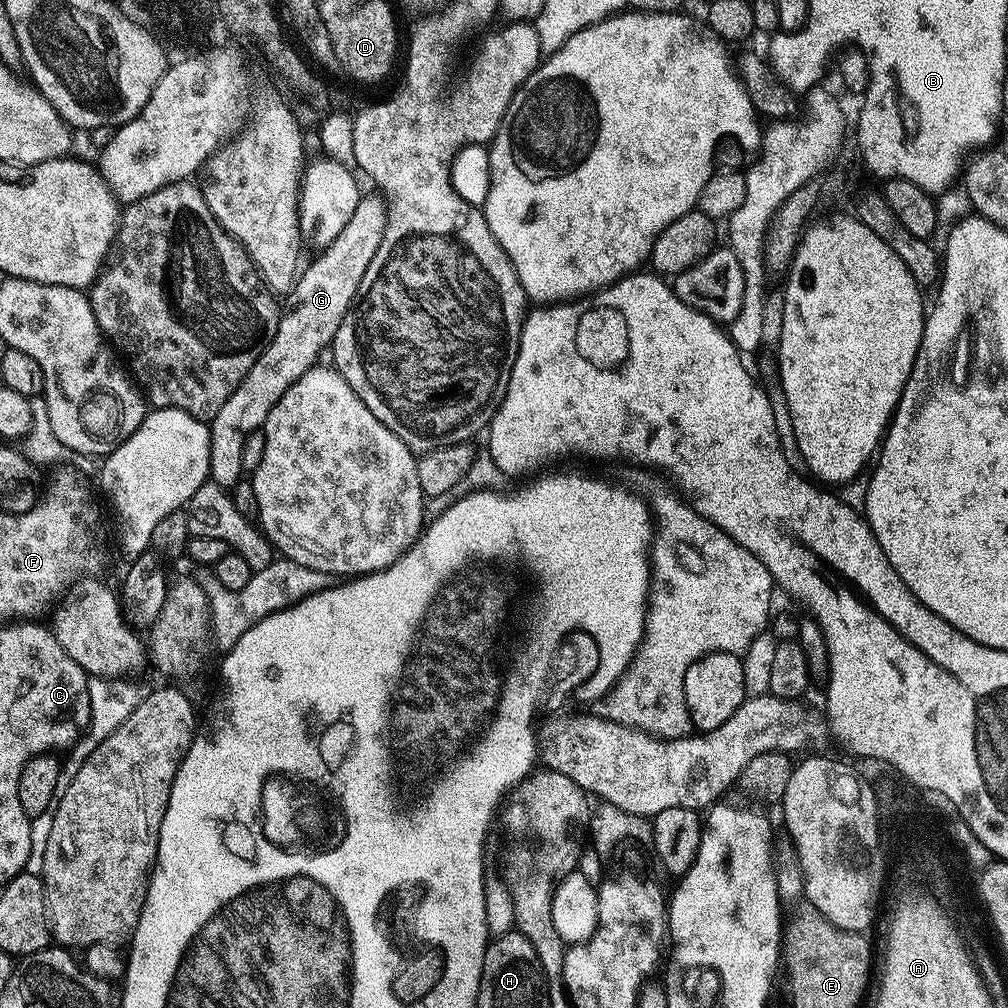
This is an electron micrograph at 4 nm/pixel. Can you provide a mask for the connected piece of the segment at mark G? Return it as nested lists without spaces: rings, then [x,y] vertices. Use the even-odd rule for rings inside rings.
[[[361,195],[358,206],[346,223],[342,232],[334,238],[328,248],[319,253],[317,260],[308,269],[299,273],[298,279],[290,293],[290,299],[296,305],[280,317],[280,325],[274,338],[262,350],[258,362],[250,366],[246,378],[226,398],[226,406],[218,410],[218,414],[210,421],[209,434],[210,479],[218,486],[231,490],[245,475],[242,466],[242,450],[244,441],[251,432],[263,429],[270,410],[306,374],[317,367],[320,355],[325,355],[331,345],[334,334],[338,334],[338,326],[342,326],[342,318],[346,318],[352,301],[356,299],[356,291],[362,282],[362,274],[366,274],[366,266],[370,266],[370,258],[378,254],[378,246],[382,242],[382,234],[388,221],[388,205],[385,197]]]

